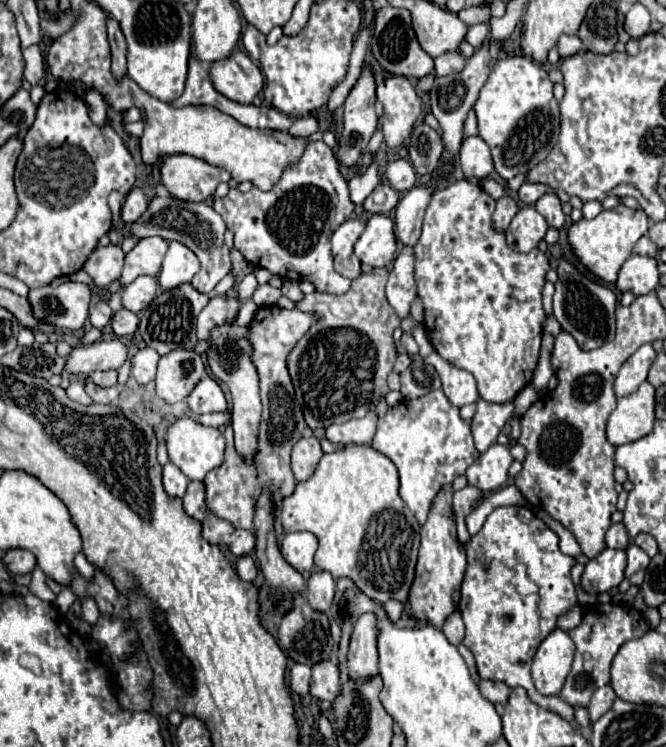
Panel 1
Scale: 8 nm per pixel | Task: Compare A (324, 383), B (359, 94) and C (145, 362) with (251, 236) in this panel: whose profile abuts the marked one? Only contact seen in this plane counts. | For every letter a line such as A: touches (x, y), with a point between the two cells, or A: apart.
A: touches (335, 294)
B: touches (336, 157)
C: apart

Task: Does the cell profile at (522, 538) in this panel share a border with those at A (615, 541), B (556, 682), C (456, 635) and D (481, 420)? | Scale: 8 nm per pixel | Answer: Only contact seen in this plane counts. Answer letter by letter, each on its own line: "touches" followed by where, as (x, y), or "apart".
A: apart
B: touches (531, 667)
C: touches (463, 623)
D: apart

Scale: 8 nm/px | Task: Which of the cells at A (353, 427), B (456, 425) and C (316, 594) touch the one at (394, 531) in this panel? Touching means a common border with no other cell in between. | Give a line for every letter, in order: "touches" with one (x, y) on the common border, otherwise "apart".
A: touches (354, 443)
B: touches (399, 482)
C: touches (327, 571)

